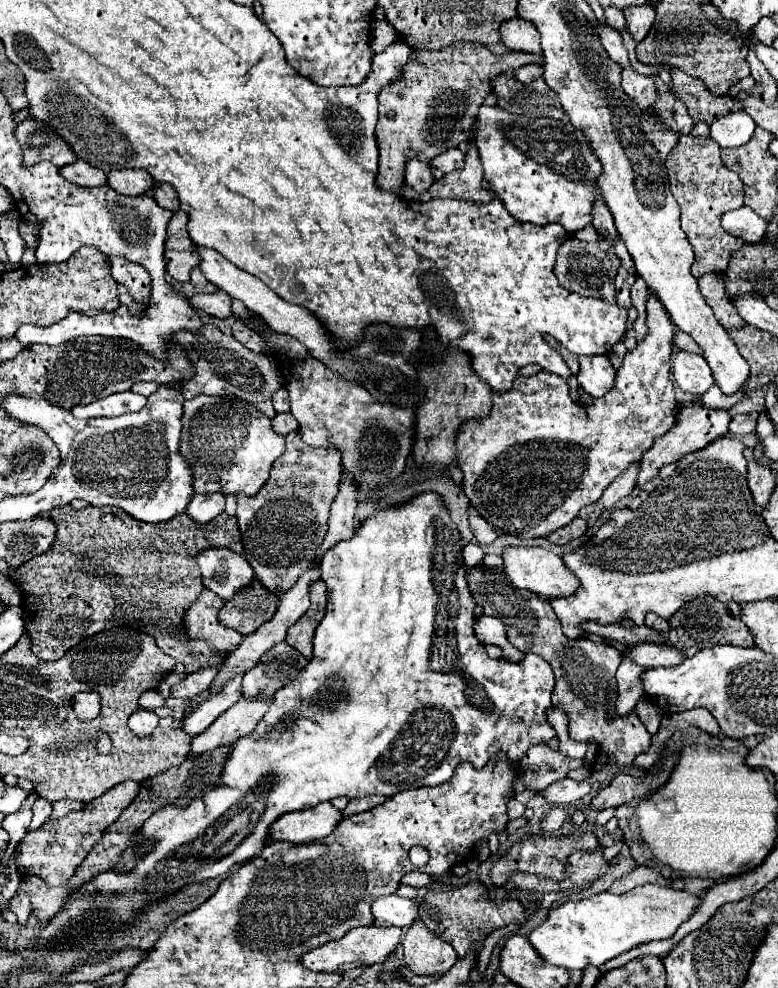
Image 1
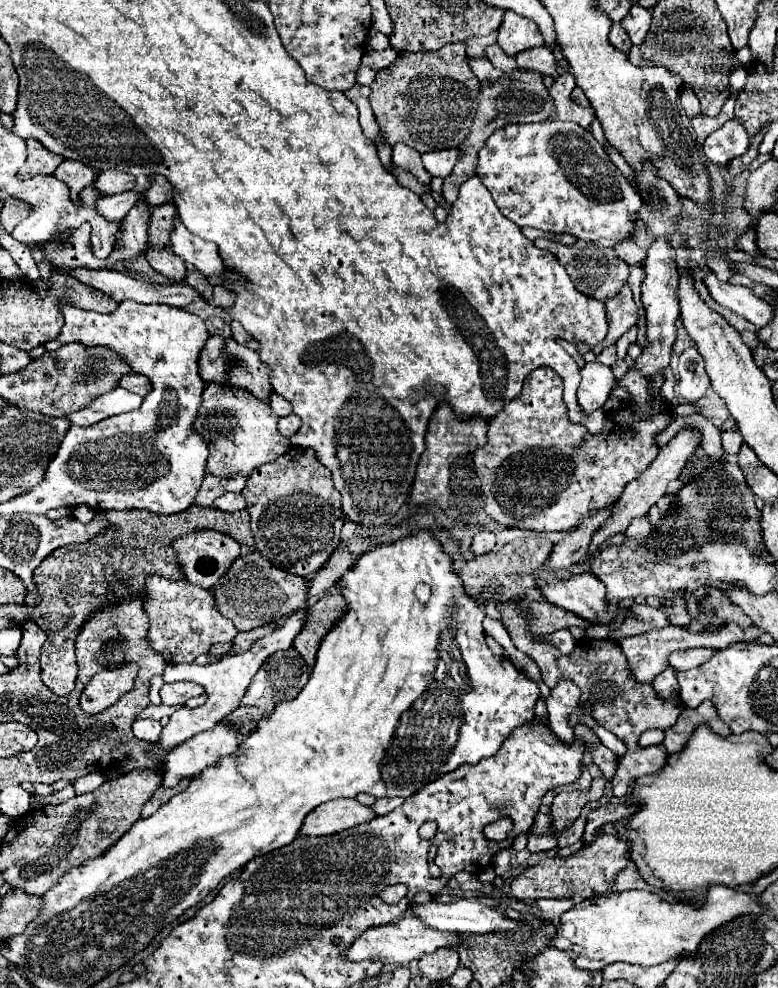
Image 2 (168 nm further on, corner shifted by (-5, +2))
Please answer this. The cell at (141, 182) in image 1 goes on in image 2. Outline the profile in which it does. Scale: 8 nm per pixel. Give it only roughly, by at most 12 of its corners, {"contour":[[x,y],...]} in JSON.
{"contour":[[98,171],[100,195],[130,191],[136,179],[122,171]]}

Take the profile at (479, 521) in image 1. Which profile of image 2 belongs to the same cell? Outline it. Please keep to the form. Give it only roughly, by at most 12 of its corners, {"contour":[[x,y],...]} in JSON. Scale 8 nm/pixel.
{"contour":[[486,529],[474,535],[470,551],[490,553],[496,545],[494,533]]}

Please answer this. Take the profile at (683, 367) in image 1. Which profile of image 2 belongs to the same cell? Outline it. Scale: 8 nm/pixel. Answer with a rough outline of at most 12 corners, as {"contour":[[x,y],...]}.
{"contour":[[688,347],[678,363],[680,395],[698,403],[710,387],[704,359]]}

